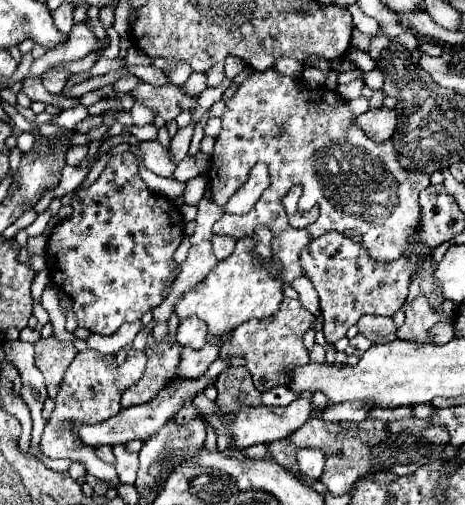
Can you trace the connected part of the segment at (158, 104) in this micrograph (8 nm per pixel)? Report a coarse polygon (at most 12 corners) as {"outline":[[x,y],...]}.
{"outline":[[140,82],[130,92],[164,122],[196,110],[196,98],[174,84]]}

